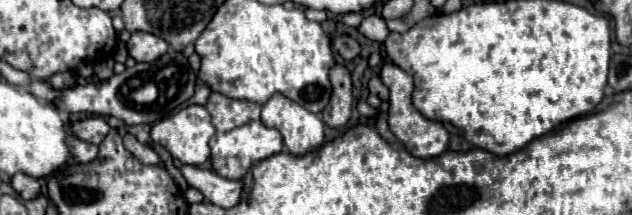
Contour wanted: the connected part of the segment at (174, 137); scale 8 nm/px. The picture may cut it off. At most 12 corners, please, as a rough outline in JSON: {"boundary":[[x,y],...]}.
{"boundary":[[204,106],[156,122],[152,140],[182,164],[202,166],[214,134]]}

